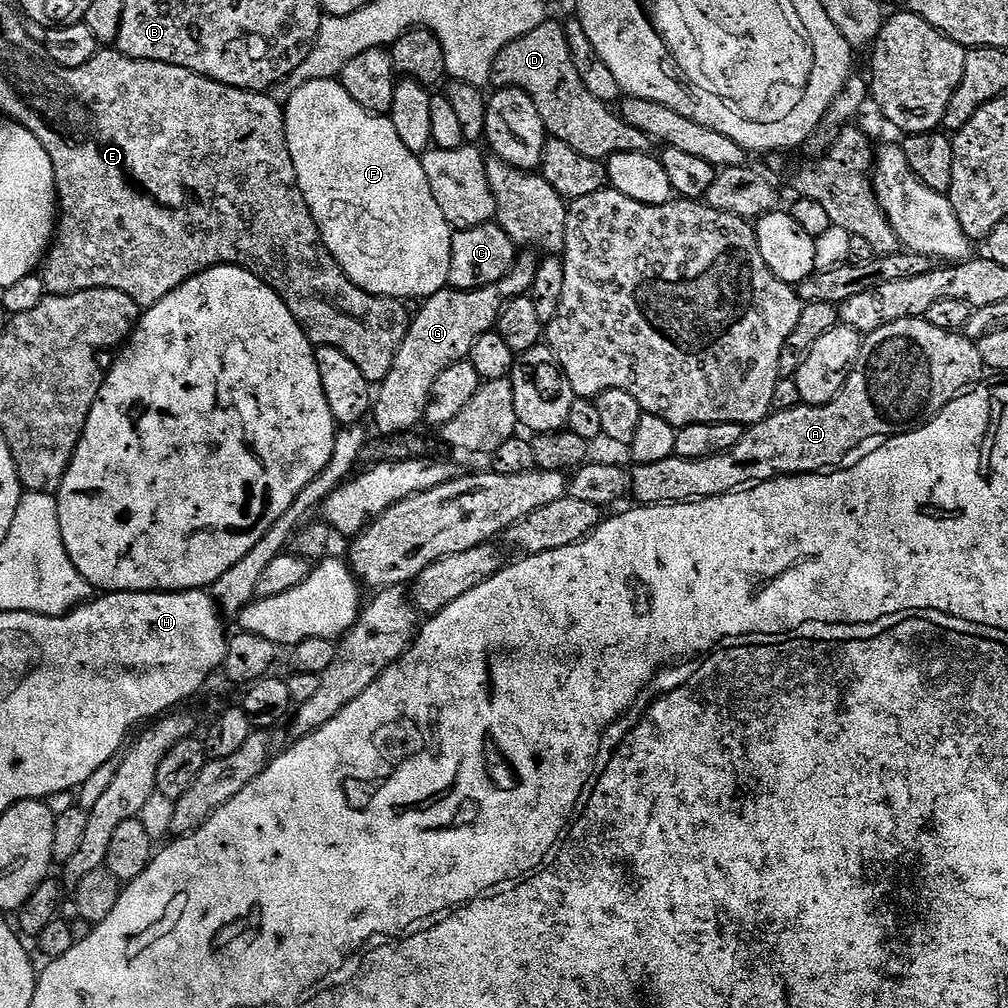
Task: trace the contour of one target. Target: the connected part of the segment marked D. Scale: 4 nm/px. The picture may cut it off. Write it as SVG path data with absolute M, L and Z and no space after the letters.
M555 18L545 20L542 26L530 30L530 34L510 42L510 46L506 46L502 54L494 58L491 87L520 88L531 98L534 106L538 106L538 114L542 114L542 122L549 137L566 142L566 146L574 146L574 150L578 150L578 154L586 154L586 158L607 161L616 154L649 151L649 136L642 134L642 130L634 130L634 126L627 124L609 105L598 102L598 98L594 98L594 94L586 90L586 82L582 82L582 74L578 74L578 66L572 57L564 24Z

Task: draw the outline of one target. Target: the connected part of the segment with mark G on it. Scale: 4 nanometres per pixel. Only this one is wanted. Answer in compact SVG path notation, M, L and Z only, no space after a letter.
M521 251L512 269L496 284L469 292L446 287L423 301L417 307L420 308L417 312L415 309L406 338L394 358L394 366L374 396L375 431L379 435L411 432L419 425L416 423L424 420L424 411L428 408L428 399L434 390L438 374L442 374L442 370L454 362L469 359L474 342L478 342L482 334L497 327L500 312L507 304L519 296L531 293L539 265L540 260L535 251Z

